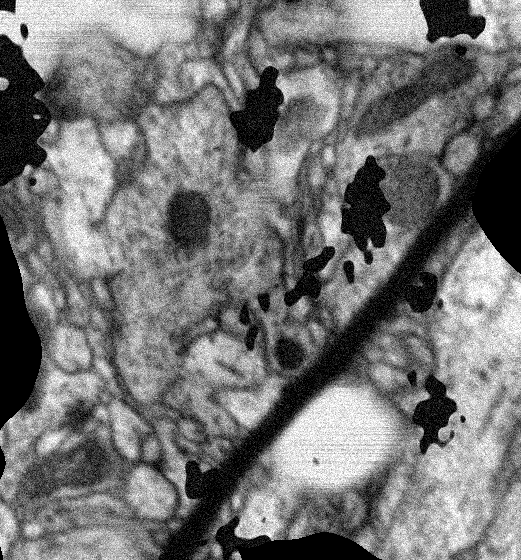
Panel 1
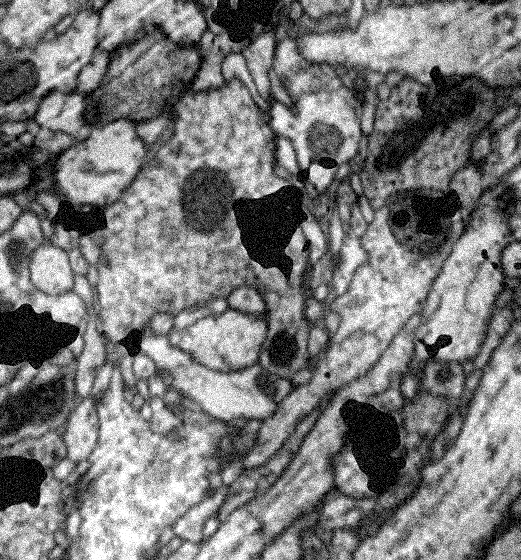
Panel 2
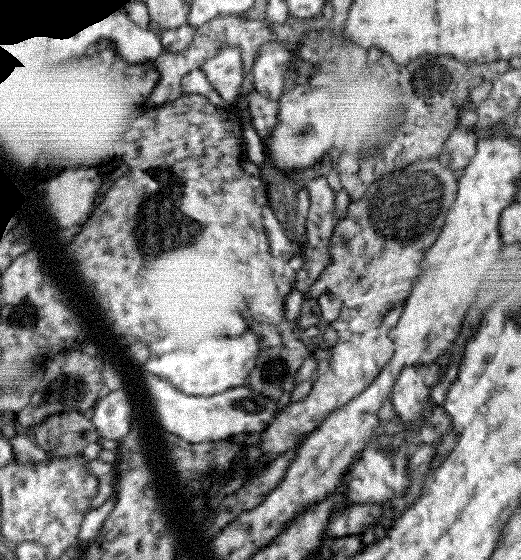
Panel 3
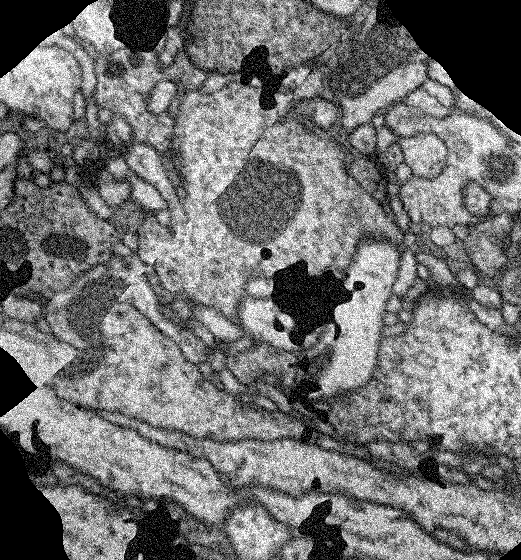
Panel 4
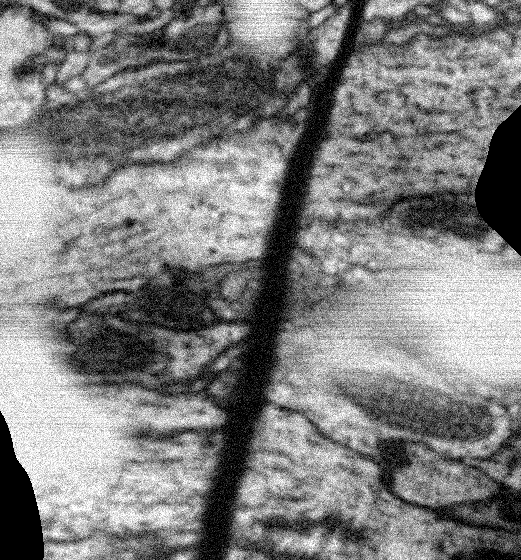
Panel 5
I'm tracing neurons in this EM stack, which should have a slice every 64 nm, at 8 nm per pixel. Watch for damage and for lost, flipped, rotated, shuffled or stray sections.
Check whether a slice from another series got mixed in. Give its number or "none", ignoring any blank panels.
5

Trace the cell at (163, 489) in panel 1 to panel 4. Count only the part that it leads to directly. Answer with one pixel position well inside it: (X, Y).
(488, 297)

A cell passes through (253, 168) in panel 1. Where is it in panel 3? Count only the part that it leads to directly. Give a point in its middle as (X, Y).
(254, 146)

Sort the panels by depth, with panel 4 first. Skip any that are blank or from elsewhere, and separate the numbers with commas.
4, 3, 2, 1

